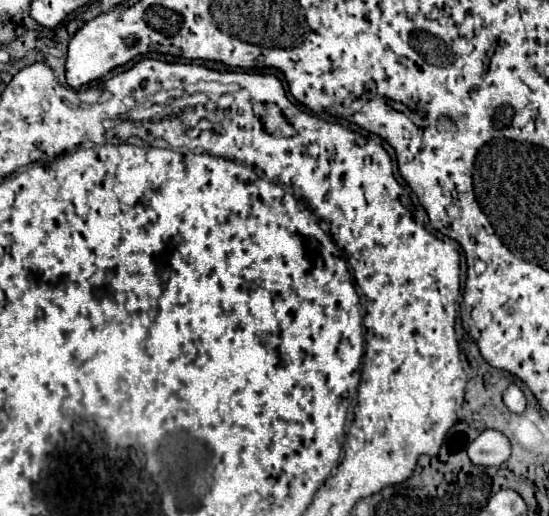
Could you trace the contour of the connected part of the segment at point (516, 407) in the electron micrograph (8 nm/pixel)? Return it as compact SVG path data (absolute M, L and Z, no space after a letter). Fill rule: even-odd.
M508 385L504 391L504 405L513 413L520 413L526 409L527 400L518 385Z

